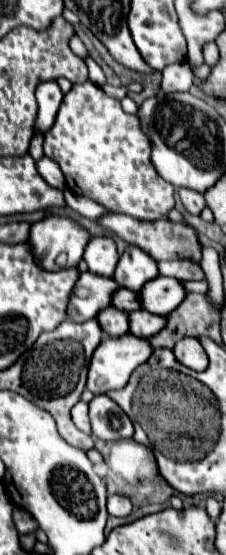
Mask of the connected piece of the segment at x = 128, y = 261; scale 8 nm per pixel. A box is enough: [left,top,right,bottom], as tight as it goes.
[113,245,159,291]

